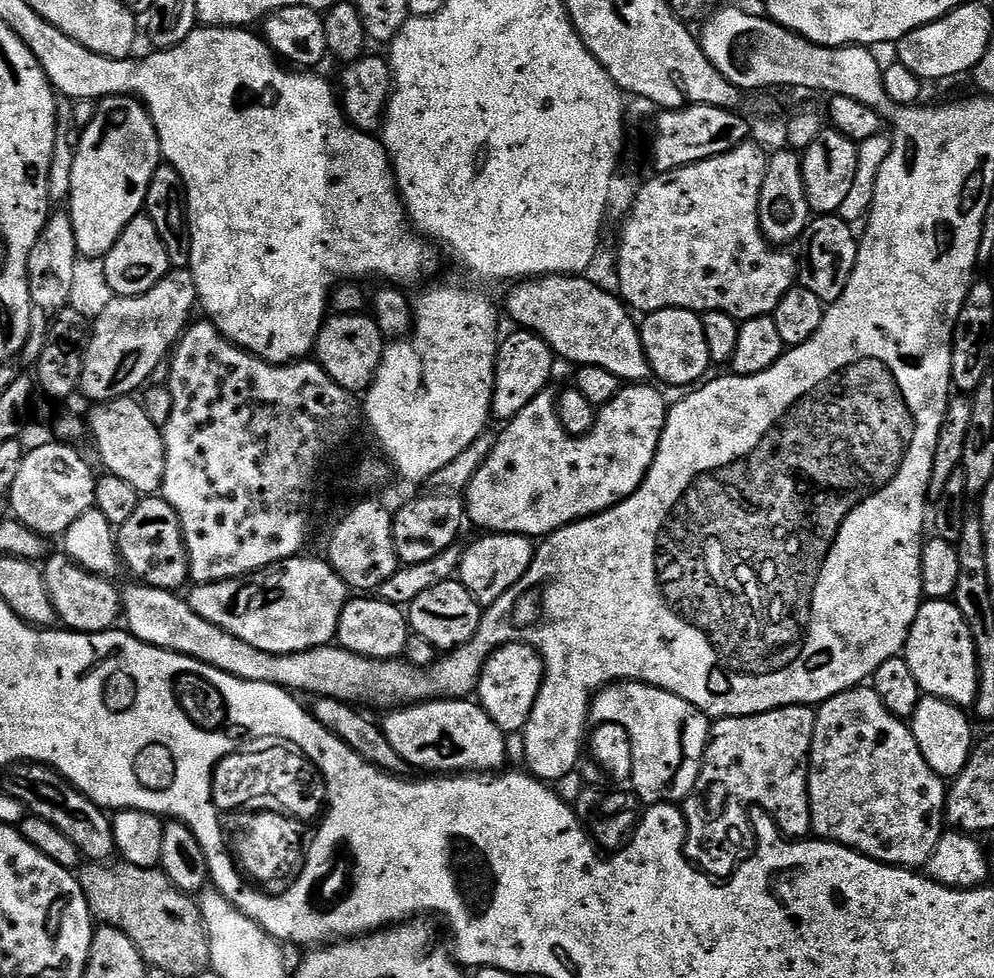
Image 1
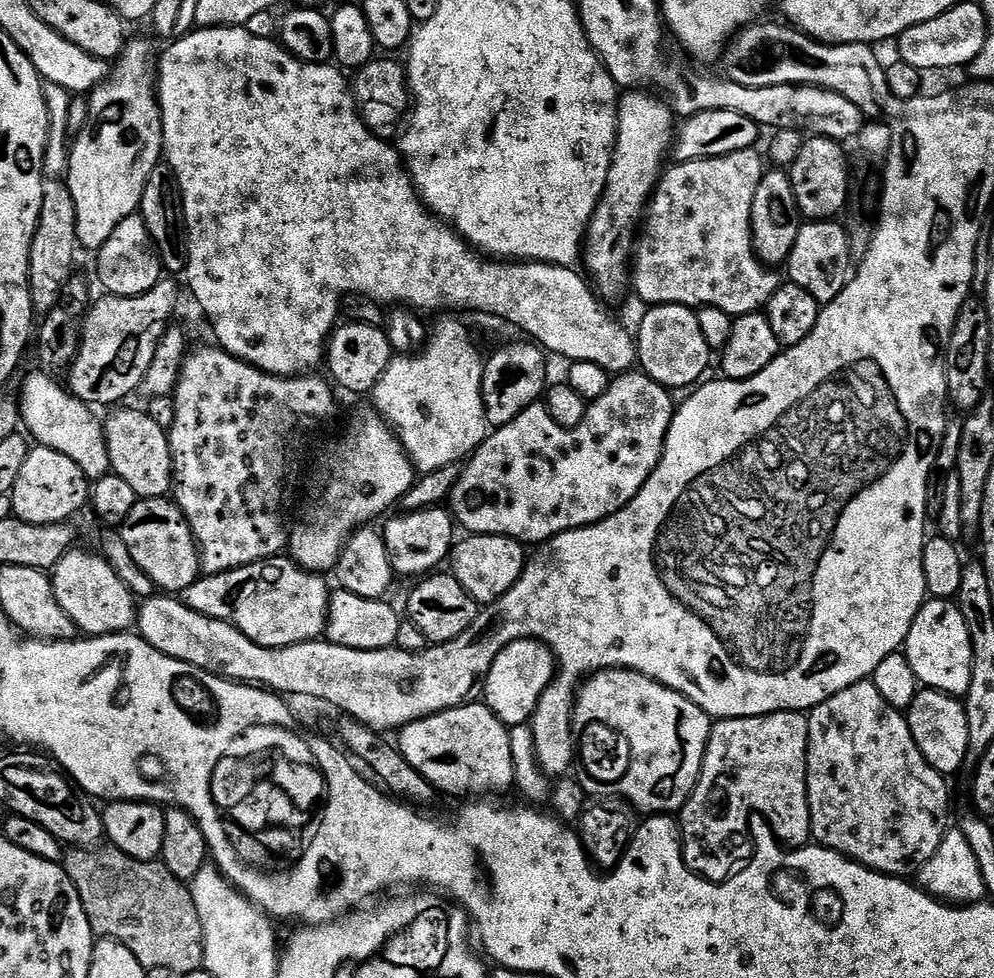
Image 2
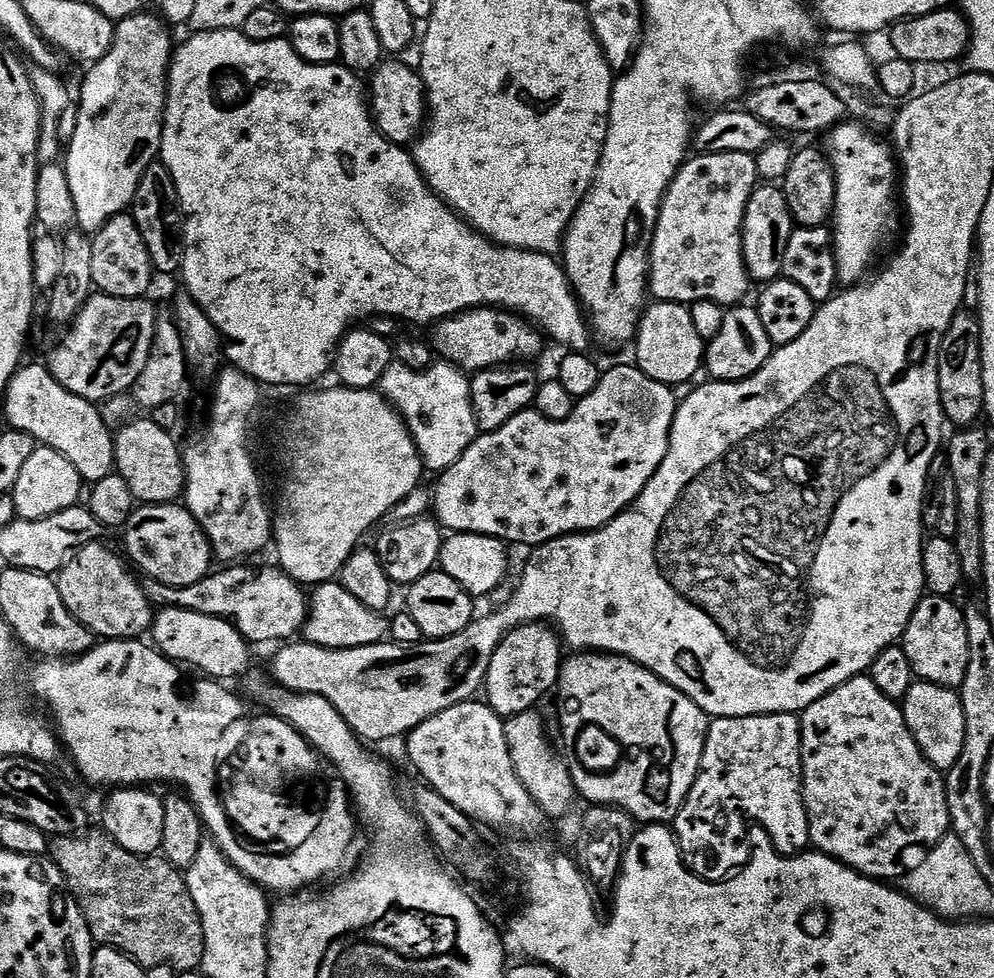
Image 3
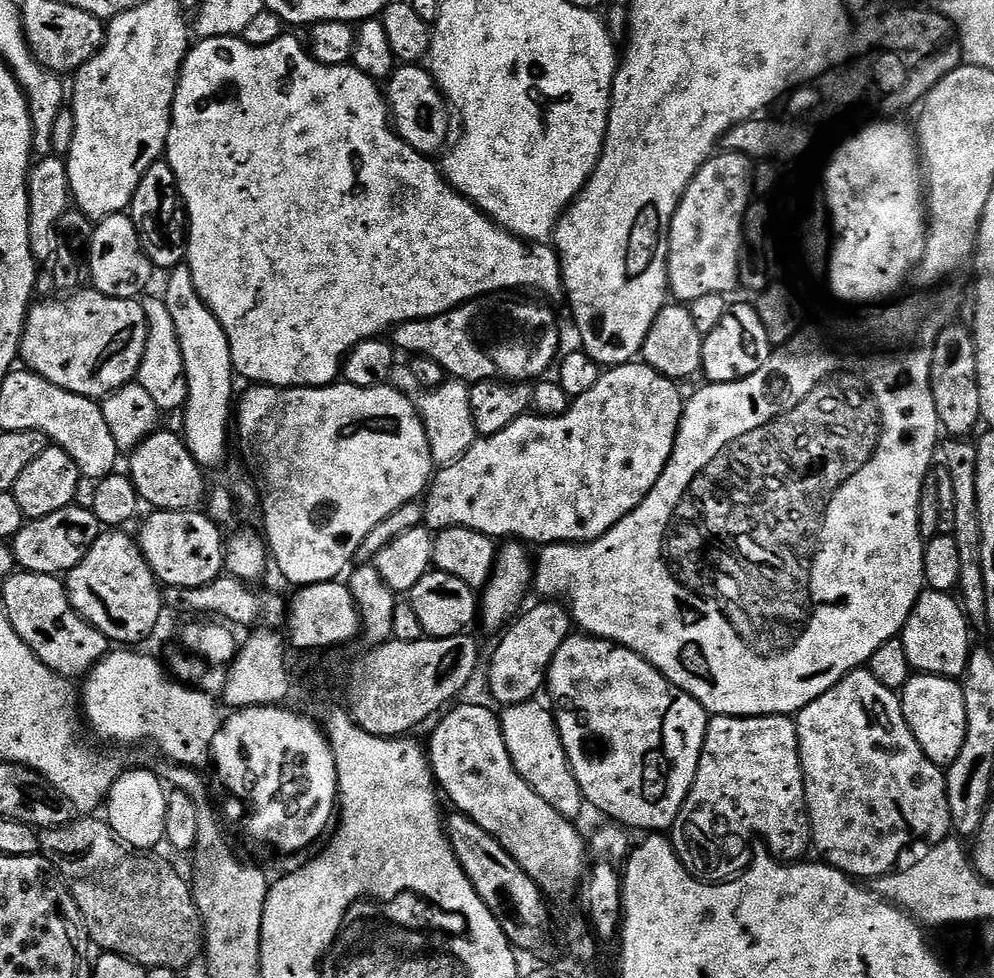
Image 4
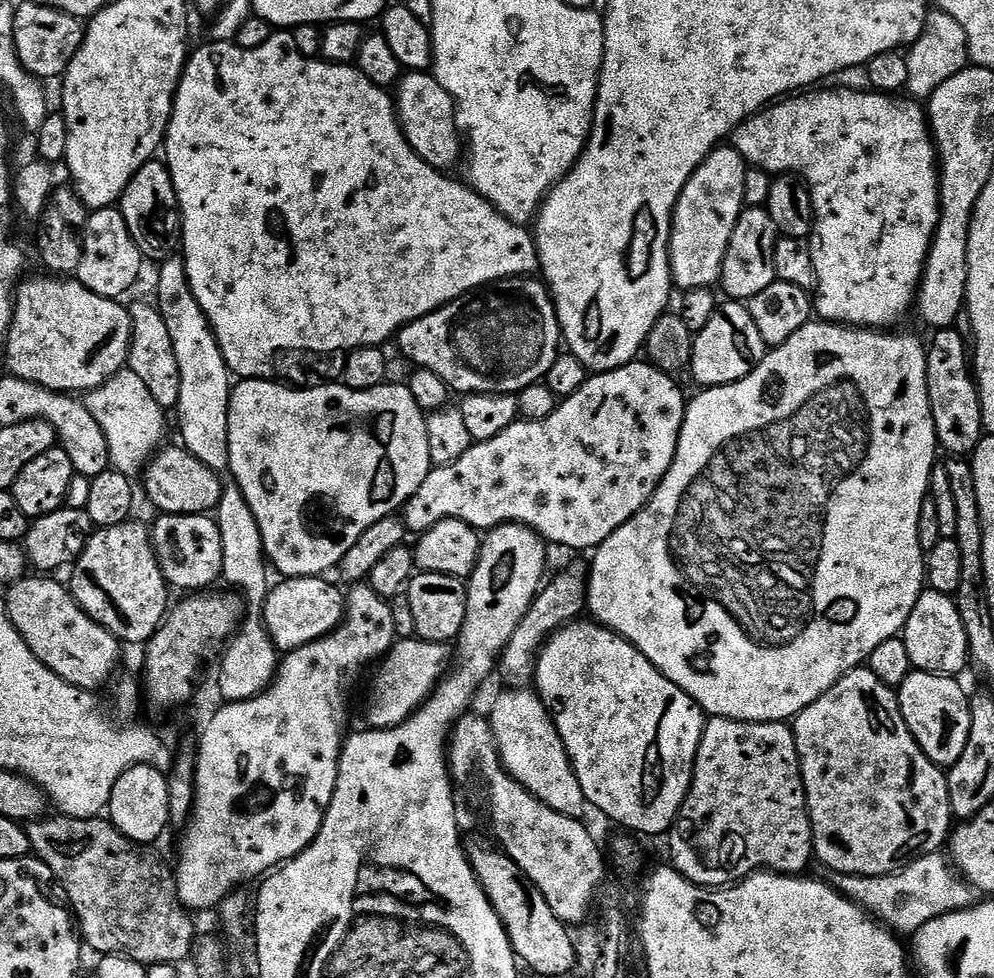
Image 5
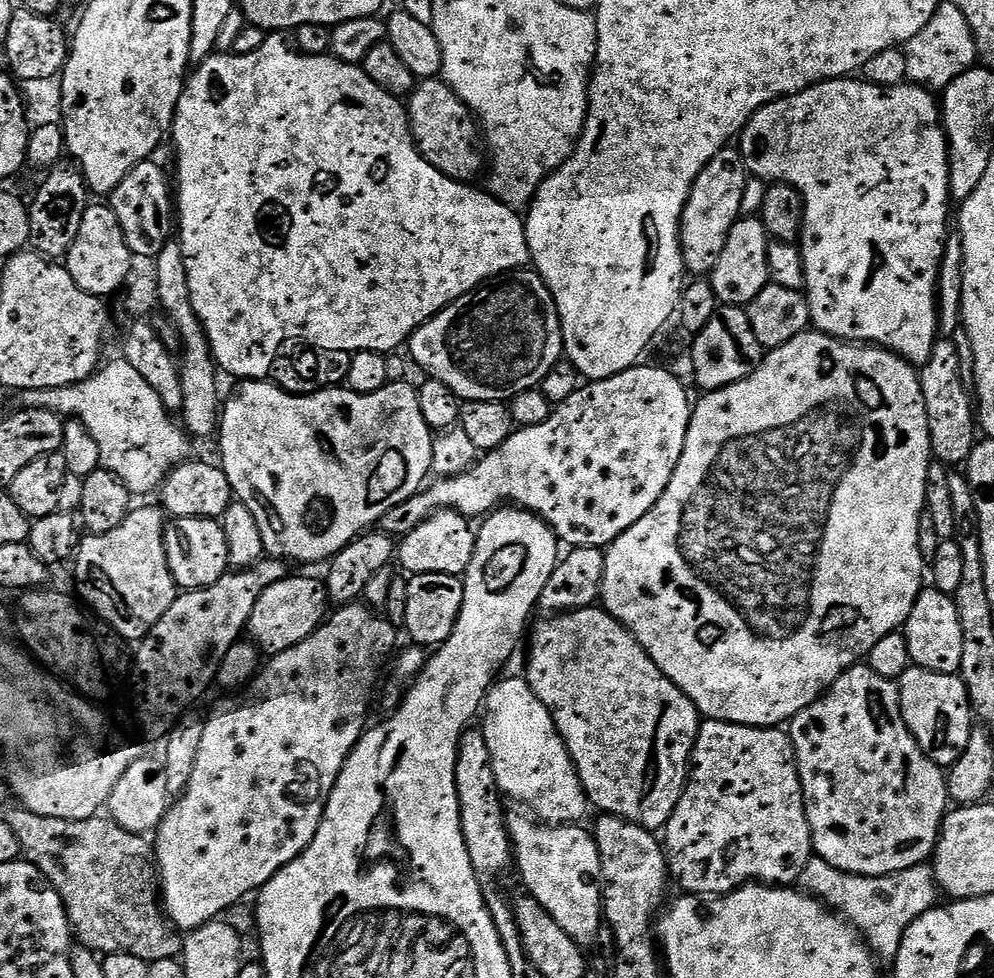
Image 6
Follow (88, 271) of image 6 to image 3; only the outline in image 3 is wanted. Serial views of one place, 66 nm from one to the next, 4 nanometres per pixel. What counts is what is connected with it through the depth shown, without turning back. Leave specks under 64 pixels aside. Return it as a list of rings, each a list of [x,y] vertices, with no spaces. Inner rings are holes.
[[[131,214],[110,218],[110,222],[92,236],[92,269],[92,283],[103,295],[135,300],[147,293],[154,273],[152,259]]]

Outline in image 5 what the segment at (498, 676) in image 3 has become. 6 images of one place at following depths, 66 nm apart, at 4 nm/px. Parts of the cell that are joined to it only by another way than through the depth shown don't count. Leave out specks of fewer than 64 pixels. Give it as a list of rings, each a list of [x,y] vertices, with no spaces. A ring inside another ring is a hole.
[[[587,563],[568,564],[556,577],[549,579],[536,593],[536,600],[526,610],[526,618],[518,622],[510,642],[506,642],[504,652],[498,661],[498,676],[505,680],[512,690],[524,690],[533,683],[536,675],[536,657],[540,649],[559,628],[565,628],[585,615],[588,606],[588,577],[590,568]]]

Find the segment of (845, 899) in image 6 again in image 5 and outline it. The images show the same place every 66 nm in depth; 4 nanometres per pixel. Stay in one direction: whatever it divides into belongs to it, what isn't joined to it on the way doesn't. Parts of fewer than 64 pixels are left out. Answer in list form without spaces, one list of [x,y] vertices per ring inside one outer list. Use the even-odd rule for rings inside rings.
[[[943,851],[917,856],[899,872],[885,876],[837,875],[835,887],[848,899],[860,905],[870,916],[897,934],[914,934],[926,922],[942,918],[951,912],[961,912],[977,903],[978,896],[971,884],[956,871],[951,859]]]

